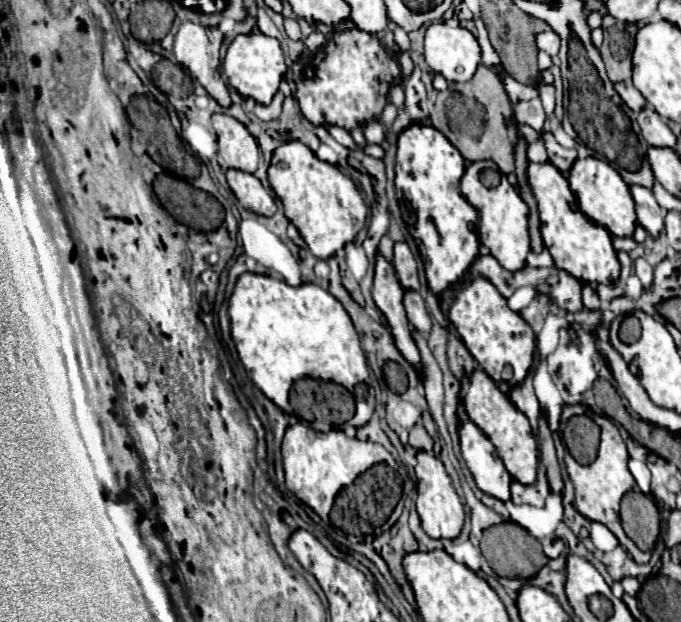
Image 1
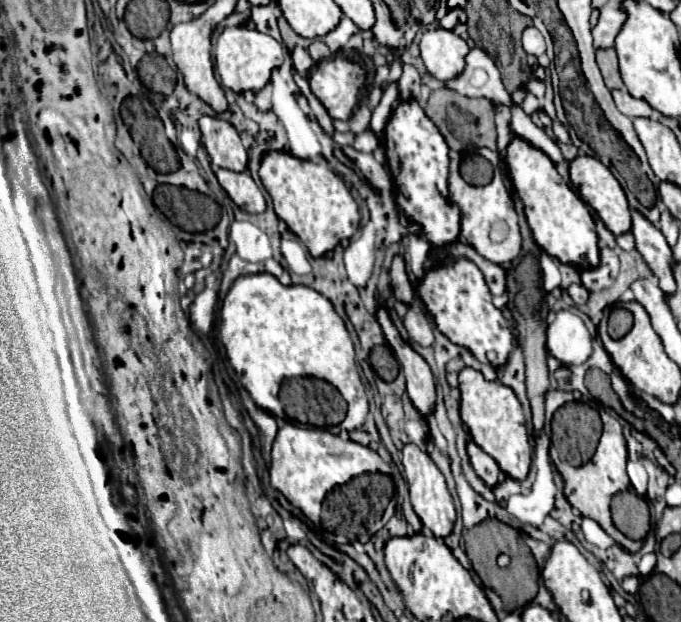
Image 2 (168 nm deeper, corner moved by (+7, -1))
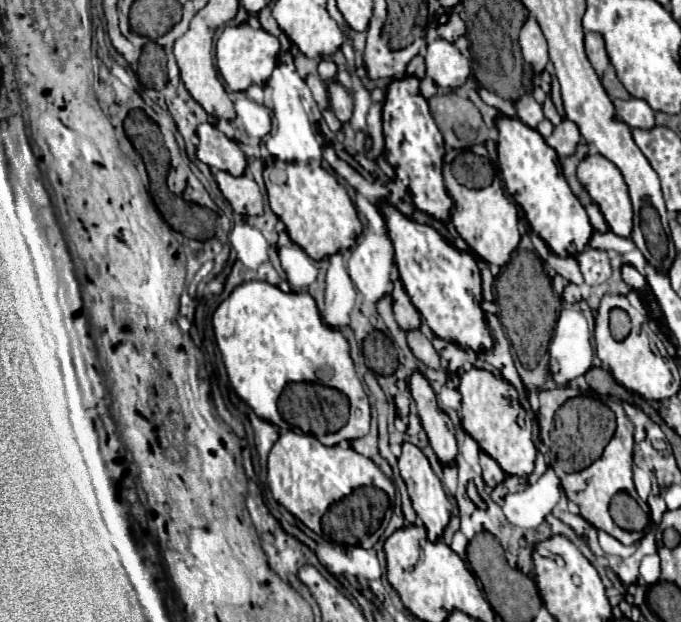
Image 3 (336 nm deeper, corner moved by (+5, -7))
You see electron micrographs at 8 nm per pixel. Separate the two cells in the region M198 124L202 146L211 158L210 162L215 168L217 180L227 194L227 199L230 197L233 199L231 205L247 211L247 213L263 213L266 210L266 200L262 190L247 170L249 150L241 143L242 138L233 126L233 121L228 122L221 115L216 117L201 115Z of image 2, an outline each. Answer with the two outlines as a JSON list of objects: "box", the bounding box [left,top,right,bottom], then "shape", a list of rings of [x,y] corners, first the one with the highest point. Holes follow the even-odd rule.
[{"box":[199,115,249,172],"shape":[[[221,115],[205,116],[199,119],[202,146],[211,158],[213,168],[242,172],[247,170],[249,150],[241,143],[240,134]]]},{"box":[215,168,266,214],"shape":[[[218,168],[215,173],[227,199],[233,199],[231,205],[251,214],[263,213],[266,210],[264,194],[248,170],[236,172]]]}]

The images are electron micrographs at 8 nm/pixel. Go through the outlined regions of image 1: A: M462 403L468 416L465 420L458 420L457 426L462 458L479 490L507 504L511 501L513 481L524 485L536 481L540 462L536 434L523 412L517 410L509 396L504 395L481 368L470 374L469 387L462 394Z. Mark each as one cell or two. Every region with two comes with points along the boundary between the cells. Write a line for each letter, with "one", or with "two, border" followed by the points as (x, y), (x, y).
A: two, border (468, 416), (491, 441), (505, 470), (513, 480)

